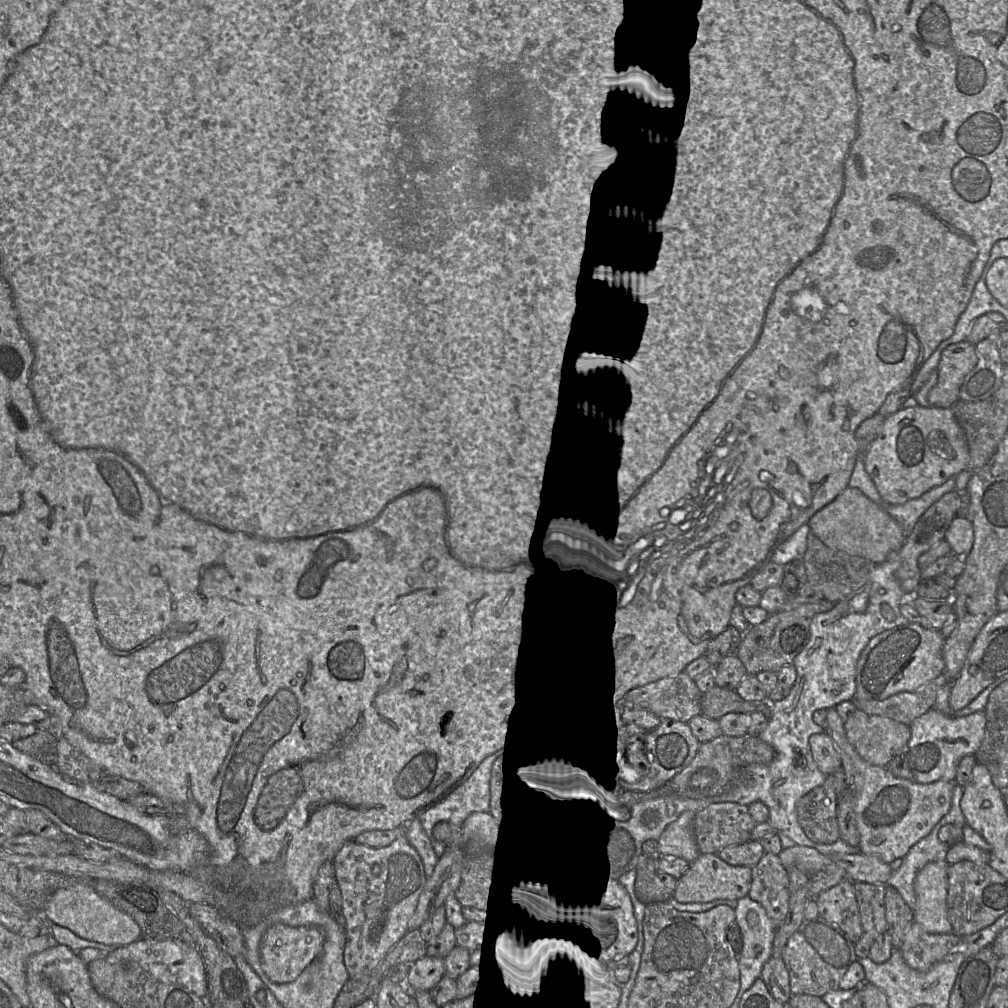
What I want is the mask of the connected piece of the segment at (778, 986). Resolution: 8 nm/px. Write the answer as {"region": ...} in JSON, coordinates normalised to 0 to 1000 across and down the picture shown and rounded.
{"region":[[[767,946],[758,956],[755,970],[766,988],[776,996],[785,989],[783,965],[774,946]]]}

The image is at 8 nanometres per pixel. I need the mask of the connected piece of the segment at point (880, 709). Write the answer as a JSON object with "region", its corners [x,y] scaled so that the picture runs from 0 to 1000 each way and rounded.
{"region":[[[935,669],[908,686],[893,687],[878,694],[846,693],[846,696],[851,704],[862,709],[872,709],[903,719],[927,701],[931,685],[940,677],[939,671]]]}

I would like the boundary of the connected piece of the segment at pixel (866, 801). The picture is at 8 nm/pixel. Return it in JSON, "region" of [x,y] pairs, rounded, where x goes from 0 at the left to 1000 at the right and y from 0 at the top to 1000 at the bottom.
{"region":[[[829,702],[820,706],[820,727],[823,728],[835,754],[835,763],[839,769],[841,783],[845,788],[845,798],[853,826],[853,845],[871,850],[879,856],[895,852],[902,842],[924,826],[928,818],[941,806],[944,798],[947,776],[937,774],[915,778],[887,770],[880,761],[868,760],[858,755],[842,736],[838,725],[838,716]]]}

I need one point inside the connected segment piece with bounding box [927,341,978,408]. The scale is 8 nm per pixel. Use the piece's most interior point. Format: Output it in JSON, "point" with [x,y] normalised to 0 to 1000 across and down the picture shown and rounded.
{"point":[949,357]}

